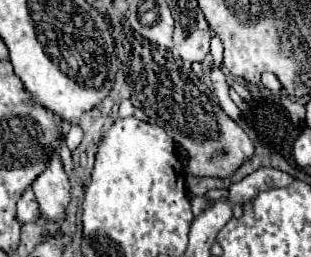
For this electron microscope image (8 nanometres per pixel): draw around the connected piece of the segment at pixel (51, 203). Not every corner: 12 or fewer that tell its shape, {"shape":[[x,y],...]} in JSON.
{"shape":[[57,152],[31,188],[41,218],[63,222],[71,184]]}

